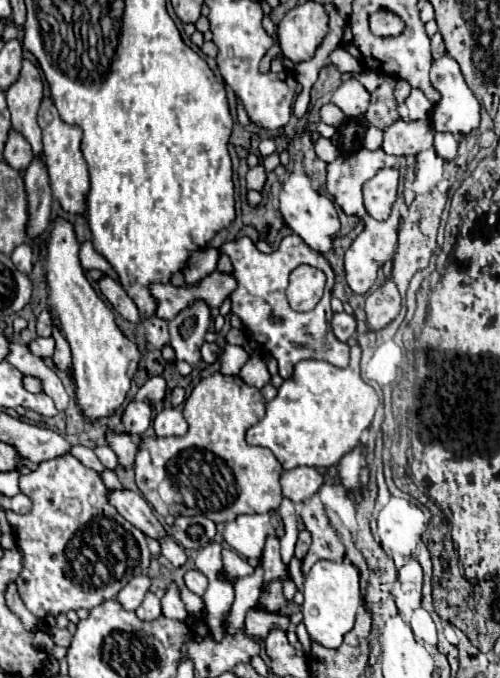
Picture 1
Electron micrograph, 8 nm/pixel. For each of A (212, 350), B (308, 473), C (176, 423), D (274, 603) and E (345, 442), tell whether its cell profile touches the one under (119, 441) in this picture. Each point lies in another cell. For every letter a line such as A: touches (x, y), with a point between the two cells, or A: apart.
A: apart
B: apart
C: apart
D: apart
E: apart

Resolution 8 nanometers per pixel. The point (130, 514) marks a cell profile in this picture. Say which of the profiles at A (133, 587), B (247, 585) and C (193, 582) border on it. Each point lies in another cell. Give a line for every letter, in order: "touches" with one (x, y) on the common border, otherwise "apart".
A: apart
B: apart
C: apart

